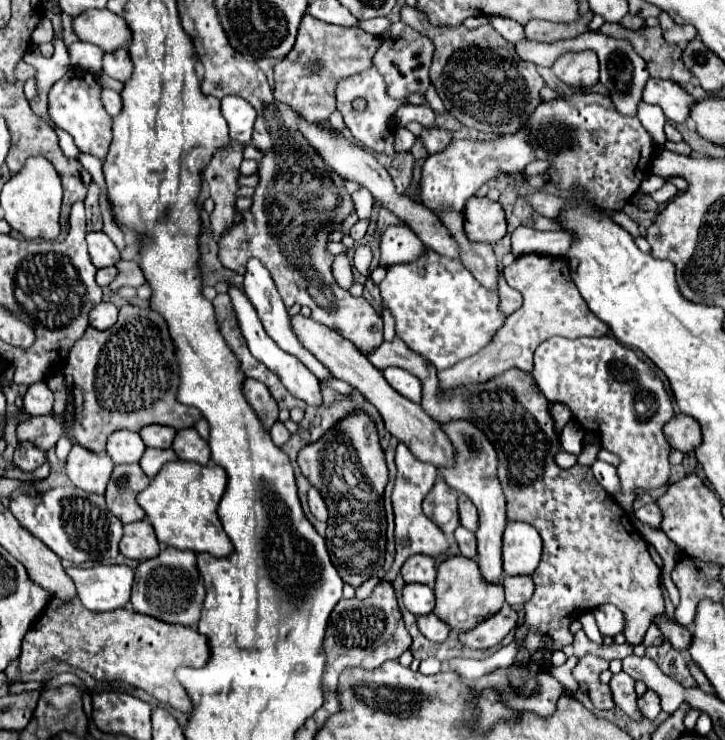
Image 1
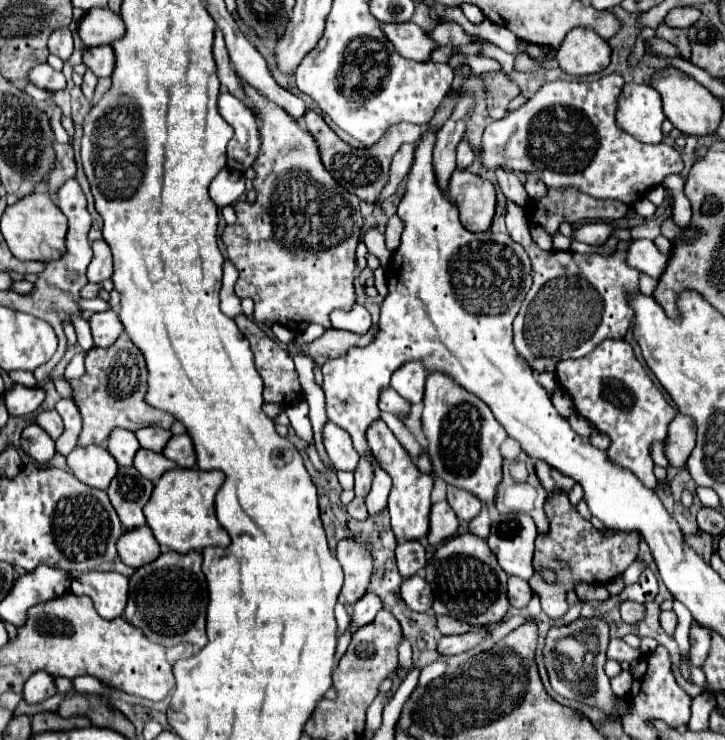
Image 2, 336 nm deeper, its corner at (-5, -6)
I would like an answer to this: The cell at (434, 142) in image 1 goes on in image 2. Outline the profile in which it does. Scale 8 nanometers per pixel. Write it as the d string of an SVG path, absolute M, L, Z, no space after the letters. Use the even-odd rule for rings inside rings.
M463 140L459 146L457 146L457 168L467 168L475 162L475 152L473 148Z

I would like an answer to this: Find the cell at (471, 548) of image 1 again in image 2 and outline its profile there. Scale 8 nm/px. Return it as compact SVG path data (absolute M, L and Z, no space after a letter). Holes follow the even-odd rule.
M487 506L481 510L479 516L475 516L471 522L469 522L469 532L481 536L481 538L487 538L489 536L489 512L487 512Z

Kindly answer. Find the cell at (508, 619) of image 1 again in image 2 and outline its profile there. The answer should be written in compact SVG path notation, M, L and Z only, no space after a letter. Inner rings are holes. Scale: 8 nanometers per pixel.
M481 630L467 632L467 634L461 634L461 636L441 636L441 640L437 642L437 652L443 654L443 656L461 654L461 652L475 648L483 640L485 640L485 632L481 632Z

